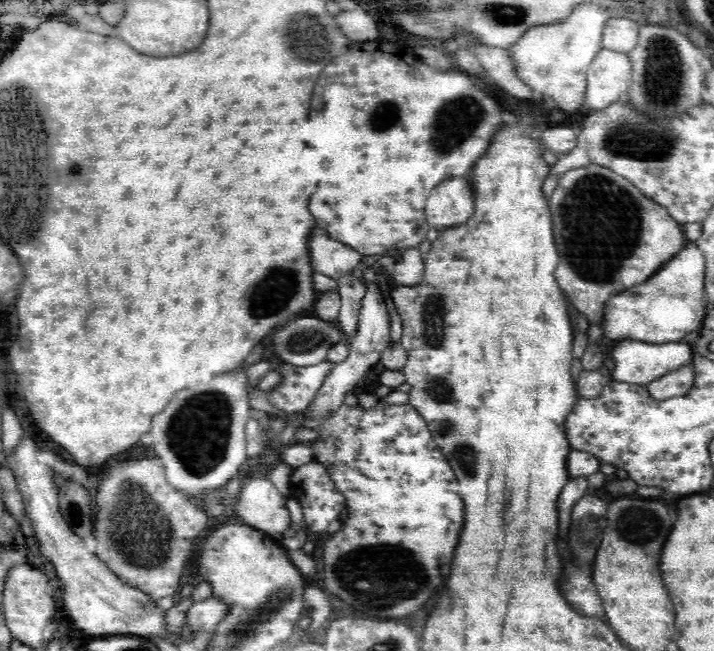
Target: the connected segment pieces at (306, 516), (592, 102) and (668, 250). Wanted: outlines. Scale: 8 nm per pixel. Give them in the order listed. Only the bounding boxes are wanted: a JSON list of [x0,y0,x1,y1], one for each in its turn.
[[289,461,346,532],[586,48,633,111],[547,163,687,326]]

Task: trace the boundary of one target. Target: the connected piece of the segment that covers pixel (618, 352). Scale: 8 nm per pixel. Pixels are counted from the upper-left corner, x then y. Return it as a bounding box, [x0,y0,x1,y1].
[610,341,694,385]

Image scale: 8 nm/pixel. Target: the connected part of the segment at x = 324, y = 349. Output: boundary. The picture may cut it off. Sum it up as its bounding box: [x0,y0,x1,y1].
[270,316,345,366]

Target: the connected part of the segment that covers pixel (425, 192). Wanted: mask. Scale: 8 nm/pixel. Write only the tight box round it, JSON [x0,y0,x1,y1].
[308,40,510,256]

